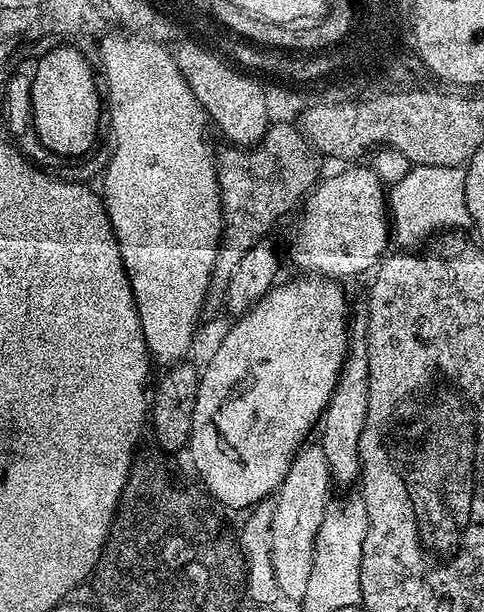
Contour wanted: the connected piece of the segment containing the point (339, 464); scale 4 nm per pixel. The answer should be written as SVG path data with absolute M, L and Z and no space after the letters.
M353 313L350 318L350 345L348 354L340 369L340 379L328 407L322 415L322 430L324 436L319 437L319 444L326 452L326 460L330 466L333 483L355 483L360 477L360 437L366 424L366 408L368 407L368 315Z

